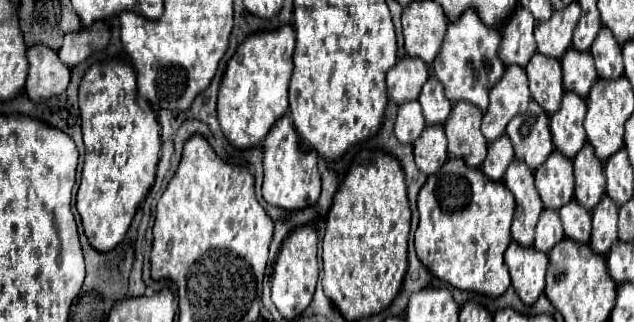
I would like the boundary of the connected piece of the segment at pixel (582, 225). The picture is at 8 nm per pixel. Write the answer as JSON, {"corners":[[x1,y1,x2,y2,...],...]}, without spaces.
{"corners":[[572,199,558,213,560,213,562,225,564,225,564,235,568,239,574,239,578,243,590,241,590,227,592,227,590,211,586,211,576,199]]}

